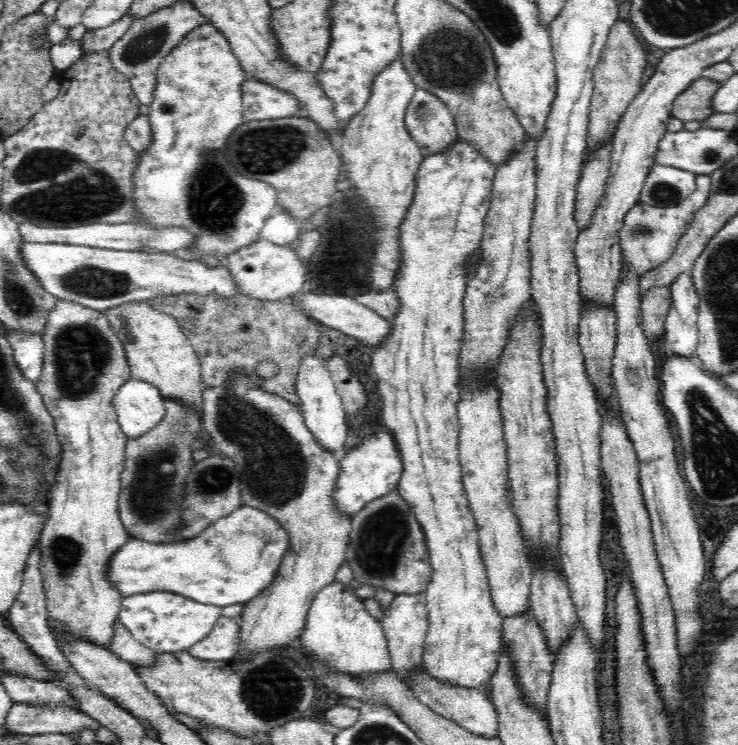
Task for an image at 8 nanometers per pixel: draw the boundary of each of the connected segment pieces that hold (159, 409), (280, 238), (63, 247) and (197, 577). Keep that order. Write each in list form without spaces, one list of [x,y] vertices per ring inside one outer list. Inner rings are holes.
[[[130,376],[113,400],[123,433],[138,438],[154,428],[166,414],[164,400],[153,384]]]
[[[277,208],[266,220],[260,238],[278,246],[289,247],[292,242],[296,242],[300,238],[299,225],[300,222],[286,213],[284,209]]]
[[[23,242],[19,254],[26,269],[41,282],[42,288],[57,300],[77,302],[104,313],[122,302],[150,300],[156,297],[190,294],[235,297],[242,295],[228,268],[209,268],[201,260],[180,260],[174,253],[128,252],[71,244]]]
[[[243,505],[219,518],[193,539],[154,544],[129,538],[110,558],[106,575],[122,593],[122,598],[162,591],[219,607],[245,605],[272,584],[288,546],[287,532],[274,517]]]

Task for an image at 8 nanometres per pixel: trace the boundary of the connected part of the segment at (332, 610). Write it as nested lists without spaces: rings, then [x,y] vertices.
[[[335,580],[315,594],[314,600],[307,612],[304,632],[299,636],[303,650],[327,664],[334,673],[347,673],[358,681],[370,681],[377,673],[385,674],[393,670],[393,664],[387,645],[387,638],[380,621],[368,613],[364,607],[364,600],[353,593],[354,588]]]

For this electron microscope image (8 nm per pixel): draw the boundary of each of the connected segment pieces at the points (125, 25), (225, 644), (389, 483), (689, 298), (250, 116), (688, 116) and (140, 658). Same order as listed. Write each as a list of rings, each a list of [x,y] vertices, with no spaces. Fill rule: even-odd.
[[[130,12],[124,14],[120,20],[104,28],[87,29],[86,34],[82,36],[80,43],[86,52],[100,53],[111,49],[112,45],[122,37],[129,29],[130,25],[136,23],[135,18]]]
[[[222,615],[209,635],[191,646],[188,651],[200,660],[228,661],[234,658],[239,649],[239,636],[238,618]]]
[[[386,427],[371,435],[365,435],[361,443],[346,452],[341,452],[338,461],[340,476],[335,484],[333,502],[335,508],[352,516],[374,499],[396,491],[402,477],[402,455],[398,451],[398,443],[394,441],[394,435]]]
[[[691,272],[678,276],[669,289],[671,305],[665,323],[665,352],[672,356],[696,357],[699,302]]]
[[[247,79],[241,88],[244,124],[250,121],[302,117],[295,96],[260,81]]]
[[[698,78],[678,94],[672,106],[672,116],[683,120],[704,120],[712,115],[711,101],[720,88],[719,82]]]
[[[119,620],[114,622],[114,636],[108,648],[133,666],[152,666],[156,662],[155,652],[138,642]]]

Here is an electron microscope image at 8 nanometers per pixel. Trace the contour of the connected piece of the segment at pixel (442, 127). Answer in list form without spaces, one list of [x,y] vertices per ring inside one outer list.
[[[422,88],[416,89],[412,95],[405,112],[405,123],[423,157],[450,148],[459,138],[454,115],[449,108]]]

